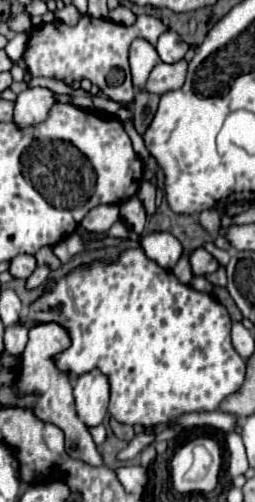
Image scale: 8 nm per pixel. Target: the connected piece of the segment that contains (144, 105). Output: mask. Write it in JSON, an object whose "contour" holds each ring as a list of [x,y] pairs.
{"contour":[[[144,87],[136,91],[136,101],[134,101],[134,127],[136,131],[142,135],[144,129],[148,127],[150,119],[154,117],[156,113],[156,107],[158,107],[158,101],[160,101],[160,95],[152,95],[148,93]]]}

